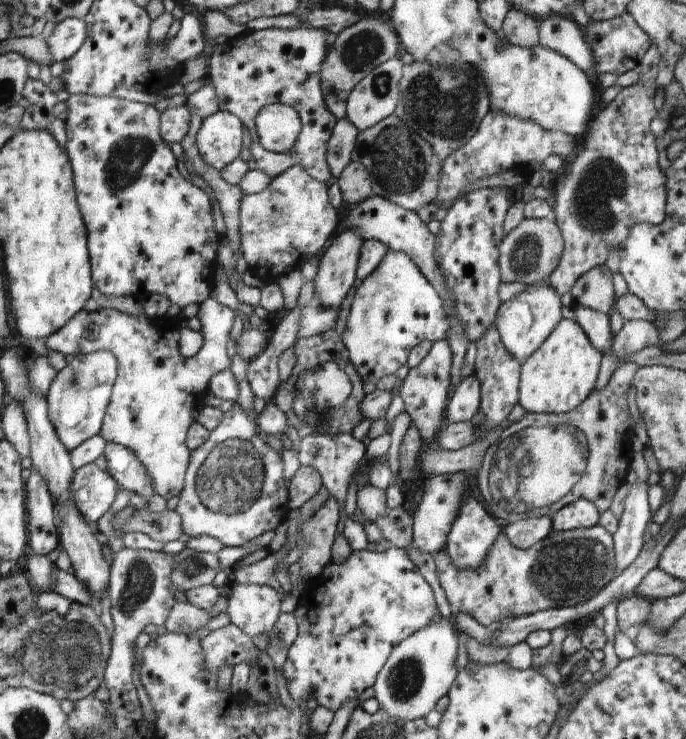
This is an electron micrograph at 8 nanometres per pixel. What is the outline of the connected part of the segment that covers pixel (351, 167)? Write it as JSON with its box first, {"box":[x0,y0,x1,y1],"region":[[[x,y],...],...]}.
{"box":[337,162,370,207],"region":[[[350,162],[338,177],[337,183],[347,207],[357,205],[370,196],[370,180],[361,163]]]}

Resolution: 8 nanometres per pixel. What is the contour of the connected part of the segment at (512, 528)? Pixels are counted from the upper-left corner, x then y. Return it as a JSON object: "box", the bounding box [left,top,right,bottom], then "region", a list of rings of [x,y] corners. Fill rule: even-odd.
{"box":[504,517,552,550],"region":[[[529,517],[507,524],[504,534],[515,547],[524,550],[546,538],[552,529],[550,517]]]}

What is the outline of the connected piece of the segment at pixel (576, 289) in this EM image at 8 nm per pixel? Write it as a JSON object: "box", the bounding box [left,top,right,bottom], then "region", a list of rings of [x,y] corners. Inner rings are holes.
{"box":[570,264,616,314],"region":[[[605,264],[585,272],[570,290],[573,304],[610,314],[616,302],[612,274]]]}

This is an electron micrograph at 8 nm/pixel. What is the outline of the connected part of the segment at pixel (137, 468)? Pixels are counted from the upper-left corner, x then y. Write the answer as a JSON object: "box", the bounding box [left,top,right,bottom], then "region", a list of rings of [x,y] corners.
{"box":[103,443,155,497],"region":[[[107,443],[103,453],[107,460],[107,473],[122,486],[121,488],[147,497],[155,493],[153,478],[129,448]]]}

